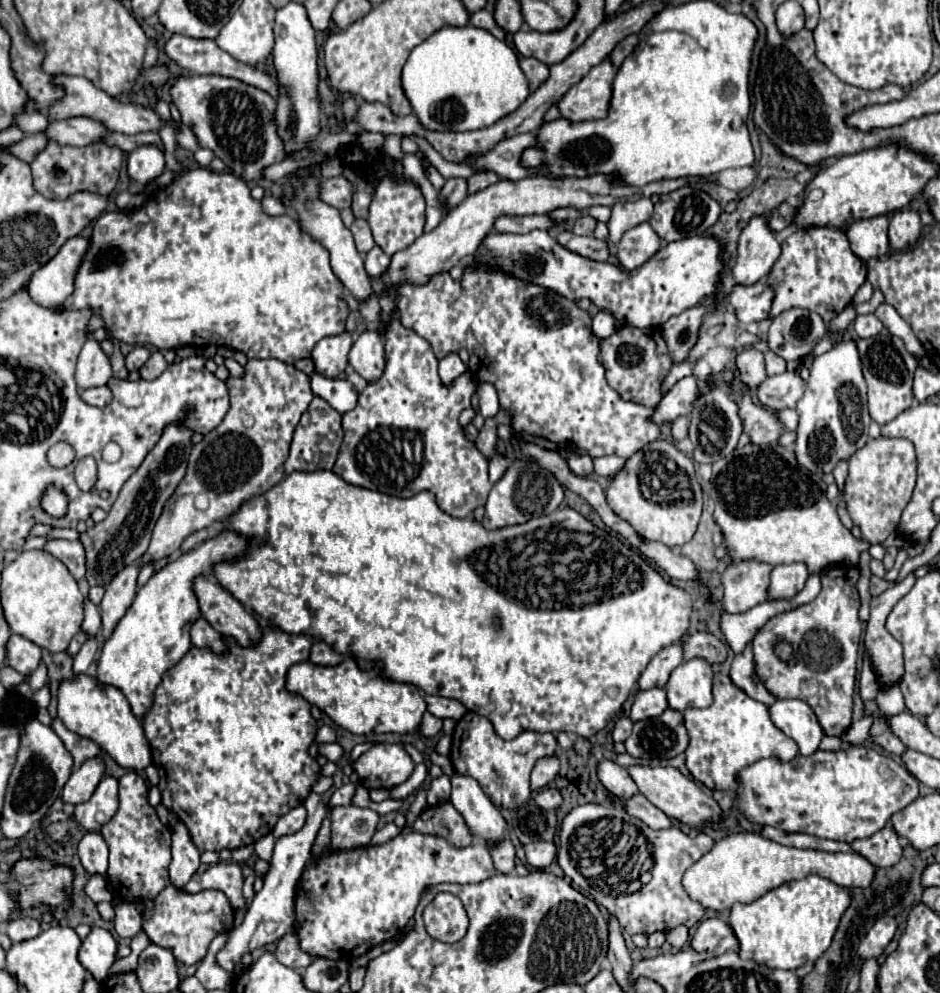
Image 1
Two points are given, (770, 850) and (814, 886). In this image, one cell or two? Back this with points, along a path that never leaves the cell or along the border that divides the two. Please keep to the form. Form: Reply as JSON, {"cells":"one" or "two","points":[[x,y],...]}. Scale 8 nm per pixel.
{"cells":"two","points":[[730,909],[736,903],[753,903],[762,895],[768,893],[770,889],[775,889],[790,881],[806,878],[811,874],[825,877],[847,888]]}

